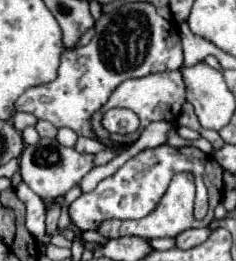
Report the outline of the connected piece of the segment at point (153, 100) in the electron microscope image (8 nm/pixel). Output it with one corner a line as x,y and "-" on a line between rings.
166,71
166,73
154,73
154,75
146,75
146,77
140,77
140,79
128,79
124,83
120,83
114,93
110,95
108,103
92,117
92,127
94,131
100,135
100,137
110,137
108,131
104,131
100,119
104,115
104,111
112,109
112,107
128,107
132,109
136,115
140,115
140,129
136,133
134,139
138,139
138,135
142,133
142,129
152,123
152,121
176,121
180,111
182,111
182,105
186,101
186,93
184,93
184,83
182,83
182,75
180,71

